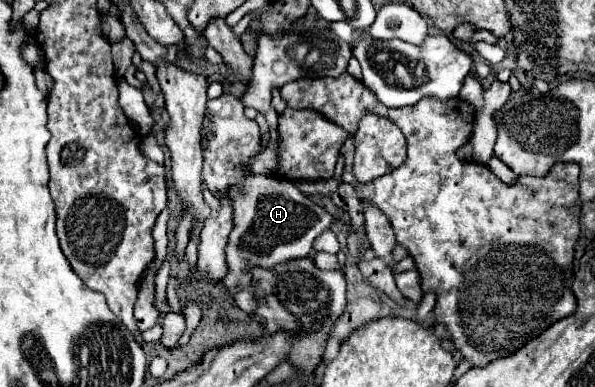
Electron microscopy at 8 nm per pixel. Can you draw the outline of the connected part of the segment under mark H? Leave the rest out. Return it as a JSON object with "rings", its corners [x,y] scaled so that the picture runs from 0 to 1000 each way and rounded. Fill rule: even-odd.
{"rings":[[[412,452],[405,473],[385,483],[385,509],[395,561],[378,643],[378,674],[385,695],[371,731],[378,747],[388,747],[388,757],[398,742],[422,742],[429,731],[429,685],[459,695],[469,680],[519,664],[529,612],[553,597],[566,571],[546,535],[526,525],[492,473],[476,473],[455,452]]]}

